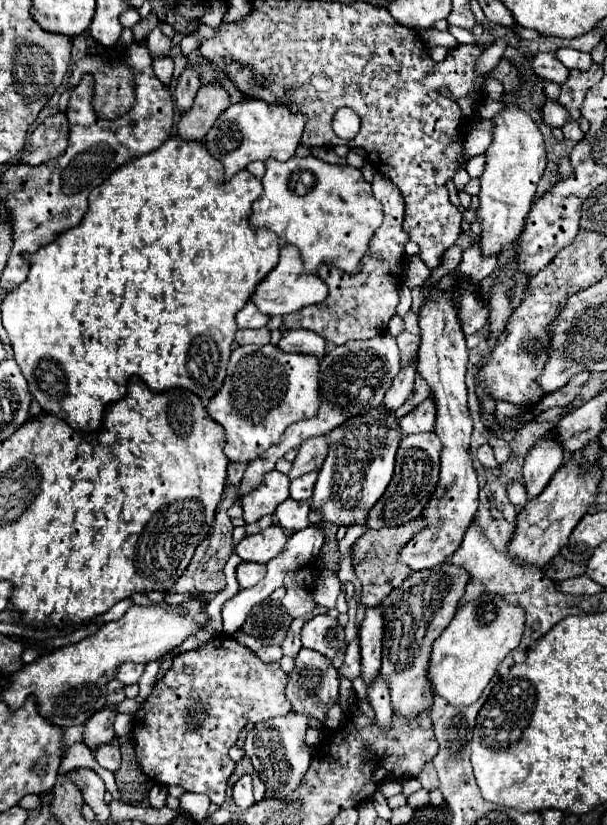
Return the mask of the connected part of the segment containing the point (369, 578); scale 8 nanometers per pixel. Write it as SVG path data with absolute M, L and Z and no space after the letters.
M409 521L403 527L385 527L377 531L365 531L365 535L357 539L355 551L353 551L353 569L357 579L363 585L361 603L365 607L379 605L411 573L411 569L399 561L399 551L401 547L405 547L409 539L413 539L413 535L417 535L417 531L423 531L425 527L427 527L427 521Z

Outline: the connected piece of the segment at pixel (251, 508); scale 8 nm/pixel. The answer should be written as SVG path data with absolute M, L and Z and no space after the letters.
M279 471L267 473L251 493L241 495L239 499L245 523L255 523L263 515L273 515L277 505L283 503L287 497L289 497L289 477Z

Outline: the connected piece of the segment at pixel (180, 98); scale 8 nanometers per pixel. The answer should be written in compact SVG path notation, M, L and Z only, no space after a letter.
M187 67L175 85L175 105L177 105L179 113L185 113L193 105L197 87L201 87L199 77L197 77L197 69Z

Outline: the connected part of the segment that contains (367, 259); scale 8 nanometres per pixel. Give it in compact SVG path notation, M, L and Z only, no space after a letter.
M381 173L371 181L373 197L383 205L383 223L371 237L369 251L361 259L361 267L355 275L349 275L341 269L321 265L319 277L329 285L329 295L319 305L309 305L297 313L289 313L283 317L283 325L287 329L311 329L319 333L327 343L343 345L351 339L369 339L387 329L389 319L395 315L395 307L399 303L399 285L401 271L405 261L405 243L409 235L403 231L403 199L391 179L385 179Z

